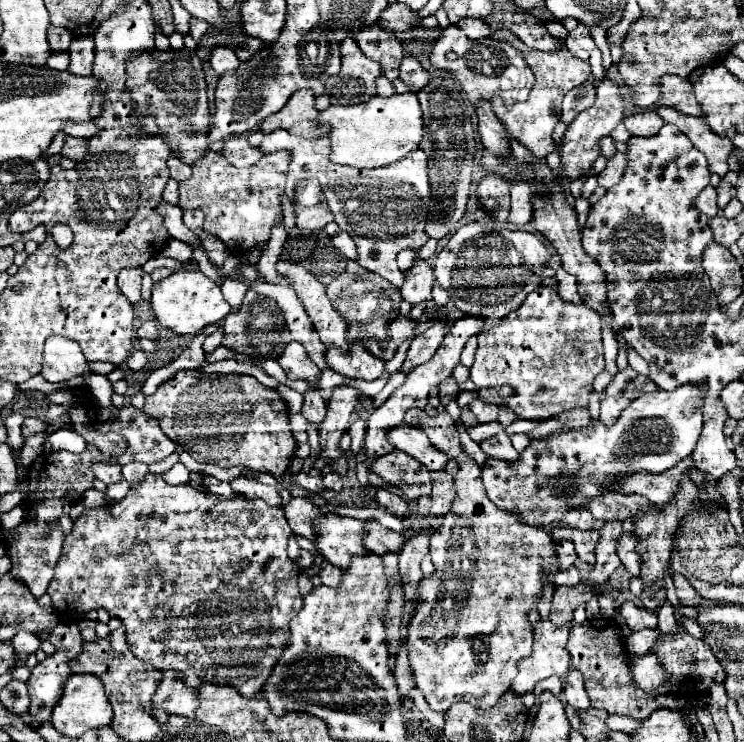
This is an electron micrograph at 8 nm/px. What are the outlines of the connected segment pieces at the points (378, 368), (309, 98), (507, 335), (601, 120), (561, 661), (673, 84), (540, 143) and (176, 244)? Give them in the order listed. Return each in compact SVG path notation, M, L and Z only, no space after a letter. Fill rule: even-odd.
M354 342L348 350L336 348L334 344L326 344L324 360L334 372L350 378L362 378L362 380L376 380L384 374L386 368L384 360L372 356L358 342Z
M298 90L290 96L286 106L274 116L266 118L260 126L262 132L284 128L304 138L318 138L330 130L330 124L316 124L320 110L316 110L316 96L312 90Z
M540 286L530 292L526 302L506 318L500 318L494 326L484 330L478 336L478 348L474 364L470 368L470 378L476 388L494 388L508 384L516 390L516 400L510 402L510 408L518 418L554 418L564 410L578 406L588 406L588 394L596 374L605 369L604 349L600 336L600 314L588 306L574 306L558 296L550 286Z
M604 78L598 84L598 98L594 102L592 108L584 110L566 130L562 144L560 144L560 168L568 174L568 180L574 182L582 176L584 170L588 170L596 158L602 154L600 152L600 138L610 136L612 130L624 120L624 106L622 106L622 94L620 94L620 86L608 78Z
M540 620L534 626L534 650L518 662L518 676L512 680L516 694L528 694L540 680L564 676L570 670L570 654L566 650L570 624L556 626L550 620Z
M666 76L660 80L662 82L662 96L660 96L660 104L666 106L674 106L678 110L682 110L684 114L692 114L692 116L704 116L702 108L696 102L694 96L694 88L688 80L680 78L680 76Z
M462 18L457 25L464 30L466 36L471 40L478 40L485 38L485 36L494 38L494 40L510 40L514 44L514 48L518 48L524 54L528 66L536 74L536 84L534 84L528 100L526 102L518 102L514 106L504 106L502 102L492 102L492 108L494 108L494 114L506 126L506 130L522 146L526 146L534 156L544 158L548 152L554 150L552 132L554 132L554 126L556 126L556 122L560 120L560 114L562 114L562 98L564 98L564 94L568 90L574 88L574 84L580 84L584 80L588 80L590 64L580 60L580 58L574 58L567 48L555 53L538 52L536 49L530 49L518 36L514 36L510 30L491 30L481 18ZM485 28L490 30L490 32L485 34Z
M168 240L162 250L162 256L172 258L176 262L188 262L190 260L190 246L180 240Z

